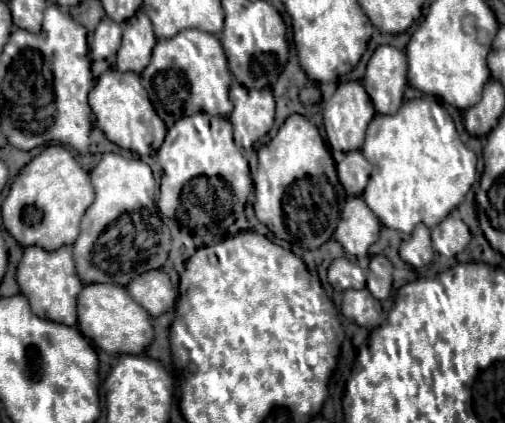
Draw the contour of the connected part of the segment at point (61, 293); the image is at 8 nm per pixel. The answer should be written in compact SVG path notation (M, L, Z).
M25 247L25 253L17 265L17 283L37 317L63 325L77 323L77 293L81 291L83 283L75 273L71 247L59 247L51 253L41 247Z

